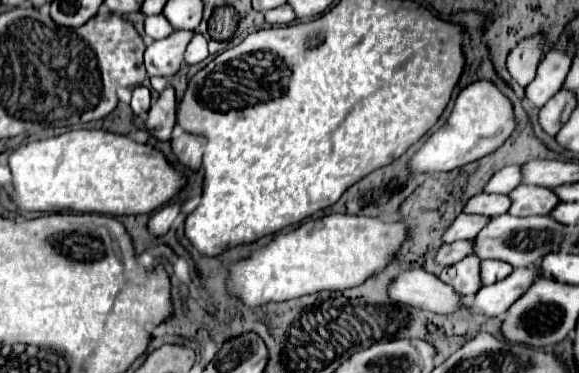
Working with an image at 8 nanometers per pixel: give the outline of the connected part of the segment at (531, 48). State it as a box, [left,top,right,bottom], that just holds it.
[506,35,544,87]

